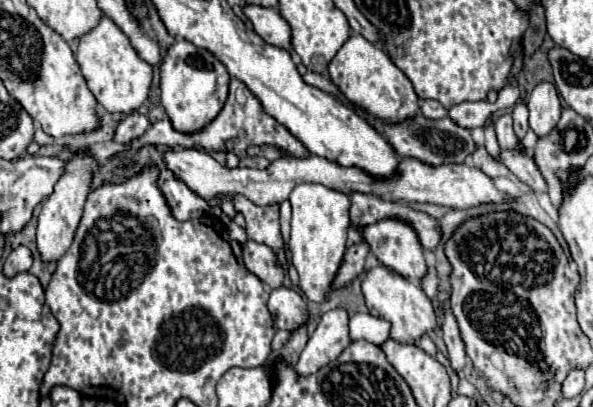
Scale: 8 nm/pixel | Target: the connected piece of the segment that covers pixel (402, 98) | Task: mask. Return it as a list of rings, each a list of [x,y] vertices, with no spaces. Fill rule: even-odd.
[[[351,35],[347,39],[347,43],[329,63],[329,75],[331,81],[341,89],[343,97],[353,101],[353,105],[361,105],[365,113],[381,117],[381,121],[389,121],[391,125],[395,125],[407,121],[409,117],[415,117],[415,113],[419,111],[419,97],[413,89],[413,83],[381,47],[369,43],[361,35]]]

